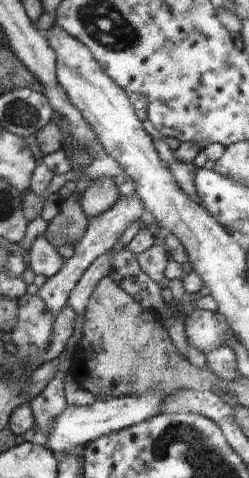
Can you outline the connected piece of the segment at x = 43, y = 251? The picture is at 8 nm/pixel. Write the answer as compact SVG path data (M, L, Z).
M42 234L35 237L35 240L31 243L26 262L27 266L33 270L33 273L41 273L41 275L50 278L64 266L65 259Z

